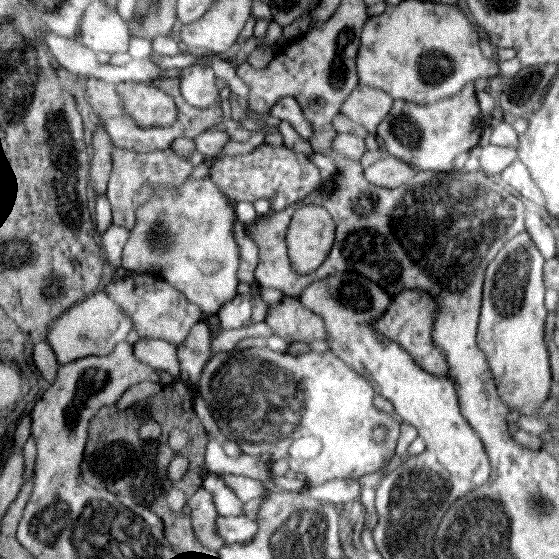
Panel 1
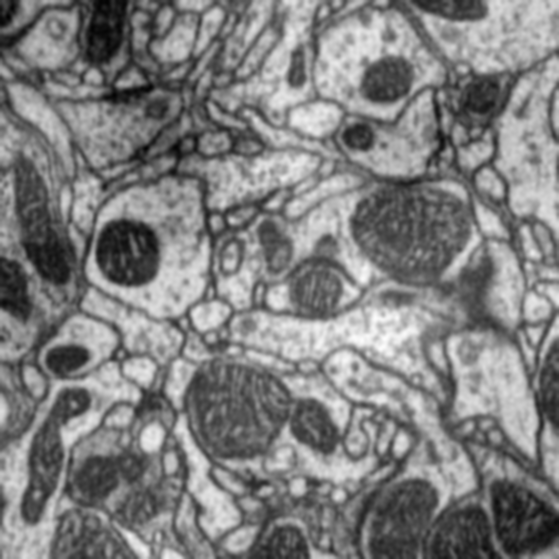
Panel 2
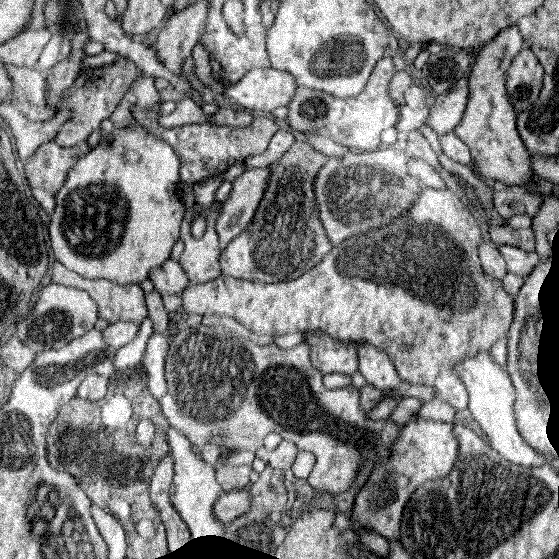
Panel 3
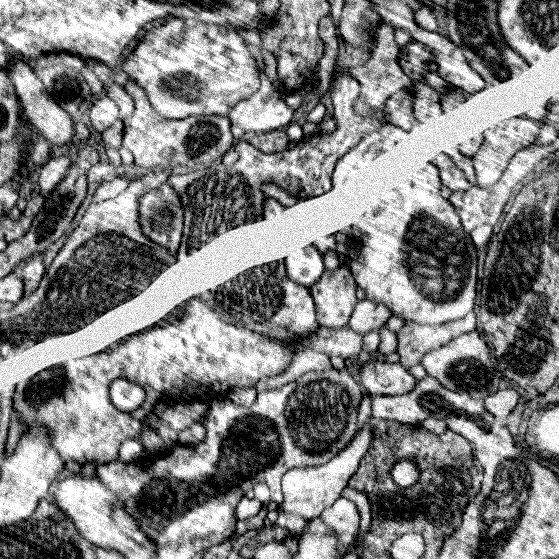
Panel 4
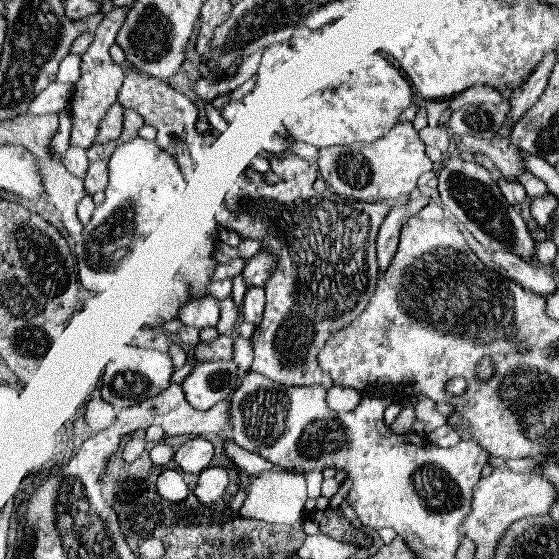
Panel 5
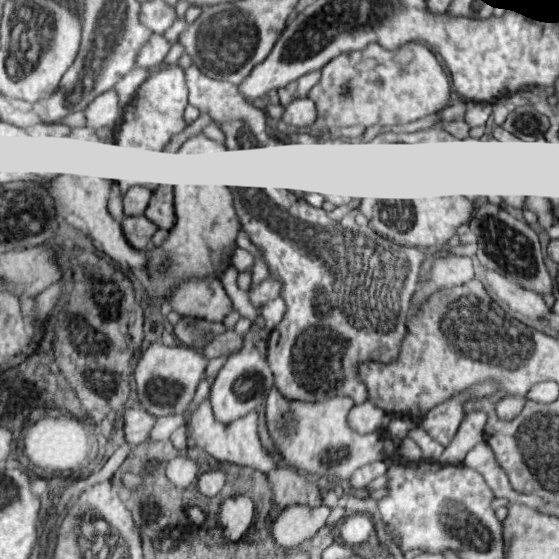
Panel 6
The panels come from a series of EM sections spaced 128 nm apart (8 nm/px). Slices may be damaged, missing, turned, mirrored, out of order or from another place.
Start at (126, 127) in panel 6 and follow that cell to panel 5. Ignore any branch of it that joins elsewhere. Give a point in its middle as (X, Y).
(102, 76)

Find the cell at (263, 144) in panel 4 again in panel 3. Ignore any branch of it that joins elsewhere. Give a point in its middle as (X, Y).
(229, 118)

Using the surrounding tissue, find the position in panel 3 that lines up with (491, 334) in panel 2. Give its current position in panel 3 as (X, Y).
(456, 301)

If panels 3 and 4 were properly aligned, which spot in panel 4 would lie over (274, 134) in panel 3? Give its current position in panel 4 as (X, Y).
(240, 154)

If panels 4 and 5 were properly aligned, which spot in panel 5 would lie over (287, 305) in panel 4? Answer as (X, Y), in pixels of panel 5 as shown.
(288, 308)

